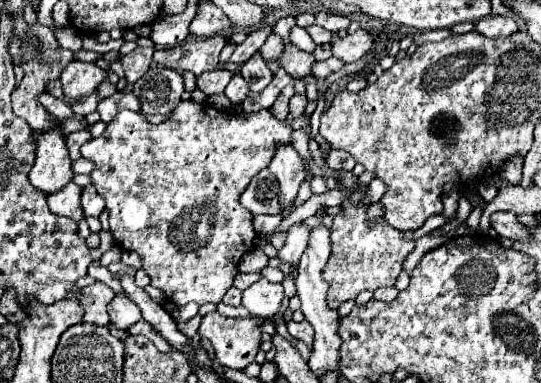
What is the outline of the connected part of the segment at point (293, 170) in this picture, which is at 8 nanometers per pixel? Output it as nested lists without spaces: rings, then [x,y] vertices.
[[[278,144],[274,148],[274,156],[272,156],[268,170],[278,178],[282,210],[288,210],[288,206],[296,198],[298,188],[304,180],[304,166],[300,162],[296,148],[292,144]]]

